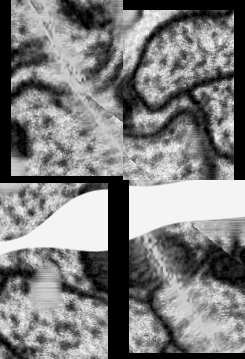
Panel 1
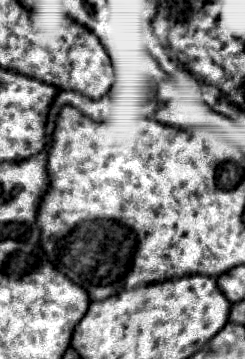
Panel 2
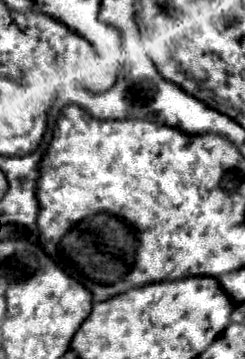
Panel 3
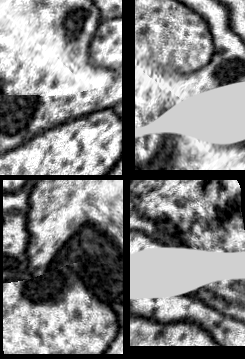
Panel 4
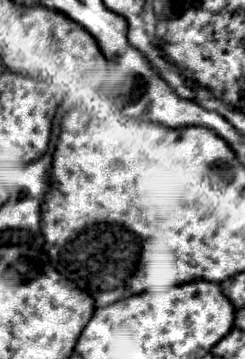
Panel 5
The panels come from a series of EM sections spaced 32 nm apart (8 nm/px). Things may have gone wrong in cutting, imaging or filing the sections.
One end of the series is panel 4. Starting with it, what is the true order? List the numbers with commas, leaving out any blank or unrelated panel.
4, 3, 1, 5, 2

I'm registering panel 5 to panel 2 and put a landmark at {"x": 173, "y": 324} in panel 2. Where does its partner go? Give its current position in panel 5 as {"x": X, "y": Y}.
{"x": 180, "y": 328}

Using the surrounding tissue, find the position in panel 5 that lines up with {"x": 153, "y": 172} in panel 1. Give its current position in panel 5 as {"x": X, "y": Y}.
{"x": 101, "y": 165}

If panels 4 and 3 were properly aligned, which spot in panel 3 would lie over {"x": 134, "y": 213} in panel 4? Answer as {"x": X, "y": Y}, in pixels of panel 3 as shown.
{"x": 168, "y": 63}

